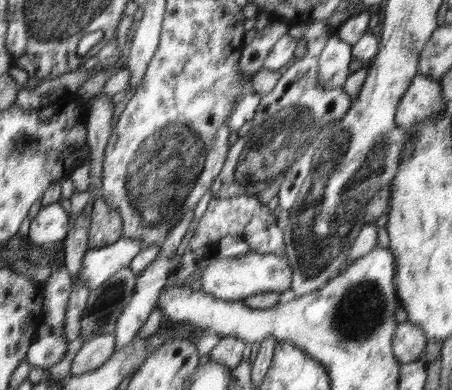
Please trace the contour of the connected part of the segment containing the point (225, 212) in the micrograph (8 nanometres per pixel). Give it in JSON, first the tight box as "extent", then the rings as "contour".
{"extent":[188,195,284,255],"contour":[[[237,195],[225,199],[213,197],[207,206],[205,214],[199,220],[194,235],[188,244],[188,249],[195,251],[199,247],[209,246],[227,235],[238,236],[249,244],[248,253],[274,253],[284,255],[284,229],[277,226],[275,214],[269,212],[267,204],[261,204],[254,195]]]}

